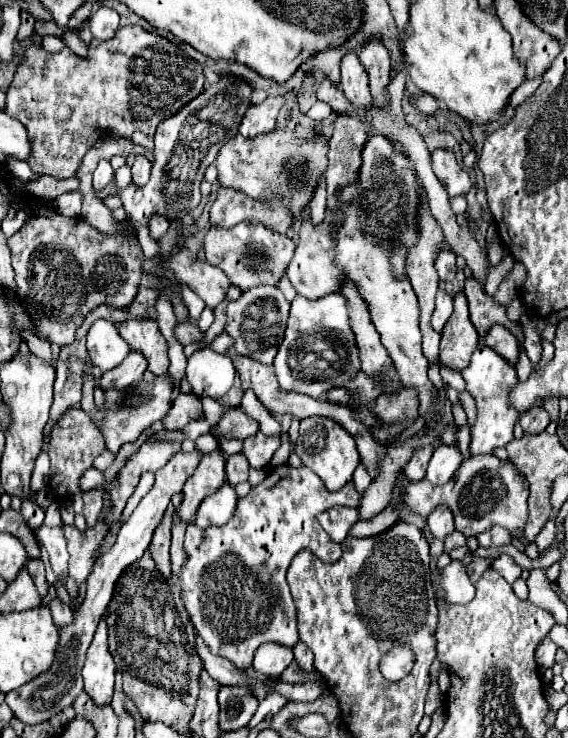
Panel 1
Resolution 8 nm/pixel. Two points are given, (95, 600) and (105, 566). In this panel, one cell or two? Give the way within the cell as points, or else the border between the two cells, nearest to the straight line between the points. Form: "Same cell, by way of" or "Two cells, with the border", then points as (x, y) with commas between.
Same cell, by way of (107, 589)

